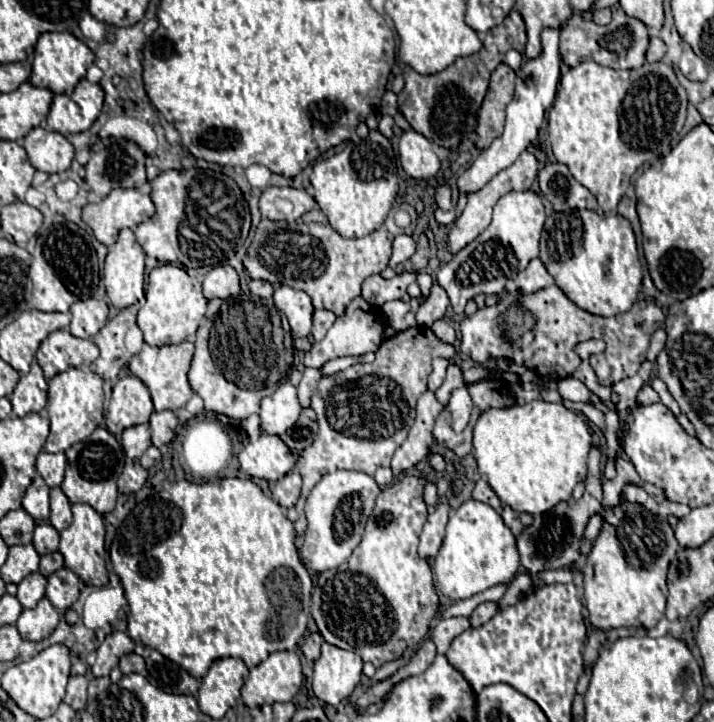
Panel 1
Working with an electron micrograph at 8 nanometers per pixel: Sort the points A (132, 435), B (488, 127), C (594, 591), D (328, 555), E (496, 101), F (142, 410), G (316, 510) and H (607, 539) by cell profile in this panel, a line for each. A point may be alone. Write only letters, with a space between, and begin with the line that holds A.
A
B E
C H
D G
F

